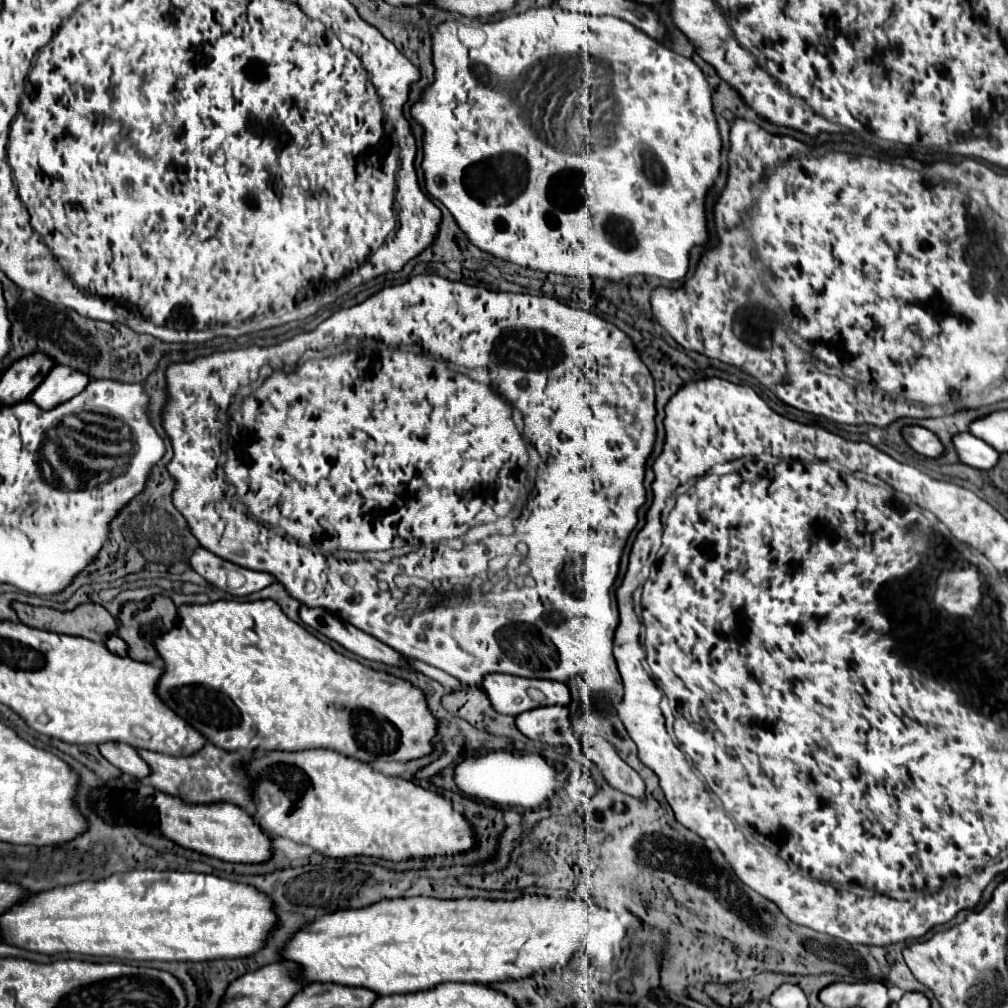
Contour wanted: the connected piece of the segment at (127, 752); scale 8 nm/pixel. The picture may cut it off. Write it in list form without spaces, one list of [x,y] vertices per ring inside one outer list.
[[[104,743],[100,745],[100,753],[122,773],[128,773],[134,779],[146,779],[150,775],[148,763],[138,755],[138,751],[126,743]]]

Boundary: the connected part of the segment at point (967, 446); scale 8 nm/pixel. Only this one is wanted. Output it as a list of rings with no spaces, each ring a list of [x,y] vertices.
[[[972,433],[956,435],[954,445],[958,449],[960,461],[976,469],[992,469],[1000,459],[1000,453],[996,449],[992,449],[988,443],[974,437]]]

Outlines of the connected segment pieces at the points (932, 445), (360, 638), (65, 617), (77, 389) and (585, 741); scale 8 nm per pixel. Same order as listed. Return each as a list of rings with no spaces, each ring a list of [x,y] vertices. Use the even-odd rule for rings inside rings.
[[[906,427],[904,439],[920,455],[926,455],[926,457],[932,457],[932,459],[944,455],[942,441],[932,431],[928,431],[924,427]]]
[[[300,605],[298,615],[308,627],[320,631],[322,635],[330,637],[332,641],[340,643],[342,647],[346,647],[348,651],[352,651],[360,657],[366,657],[372,661],[382,661],[386,665],[406,665],[404,657],[398,655],[392,647],[386,647],[382,641],[360,631],[352,623],[346,623],[332,611],[326,611],[322,607]]]
[[[12,603],[12,609],[28,627],[86,637],[96,643],[106,643],[106,639],[118,631],[118,621],[102,605],[96,603],[80,605],[72,613],[60,613],[48,607],[32,607],[24,603]]]
[[[56,365],[32,393],[32,399],[42,409],[54,409],[70,401],[74,395],[82,393],[82,389],[86,389],[90,381],[90,375],[82,375],[82,371]]]
[[[584,733],[580,735],[580,743],[582,743],[586,757],[598,765],[604,779],[614,789],[626,795],[632,795],[636,799],[644,799],[644,781],[628,763],[620,759],[620,755],[616,753],[610,741],[606,741],[604,737],[592,735],[592,733]]]

